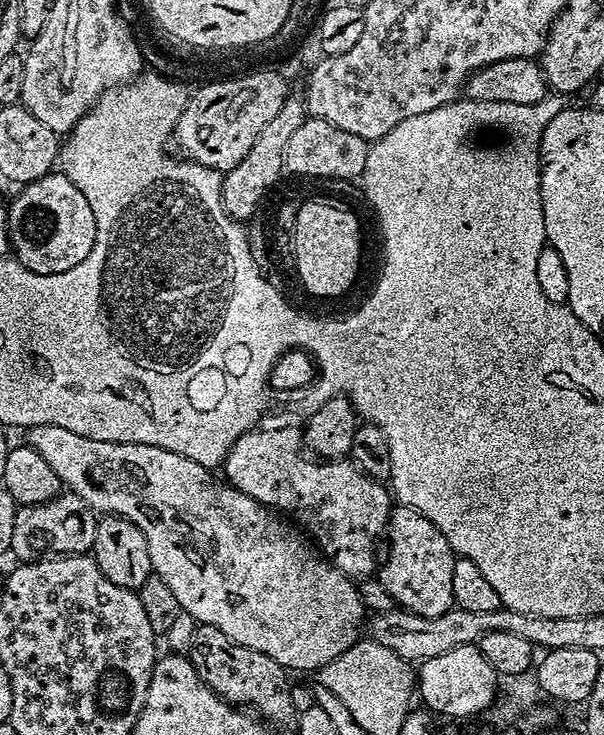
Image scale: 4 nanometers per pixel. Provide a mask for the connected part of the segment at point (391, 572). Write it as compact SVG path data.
M396 506L388 516L386 540L392 545L388 548L388 557L385 560L383 557L379 565L378 579L386 594L390 594L393 605L426 618L449 612L454 607L454 562L458 557L450 542L442 538L438 526L430 518L422 518L418 510Z

